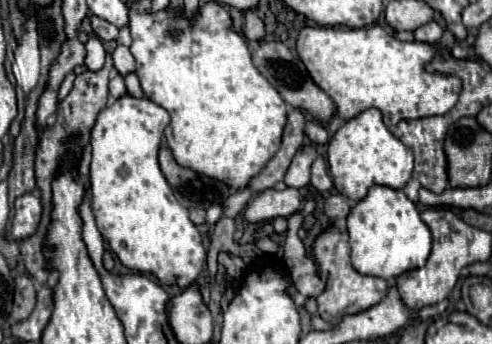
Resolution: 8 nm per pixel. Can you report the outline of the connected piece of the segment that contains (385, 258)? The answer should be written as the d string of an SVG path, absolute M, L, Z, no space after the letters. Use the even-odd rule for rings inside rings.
M372 186L364 200L360 200L348 214L348 236L352 248L352 266L378 278L396 278L410 268L422 268L430 256L432 236L422 222L416 206L402 190L388 186Z

